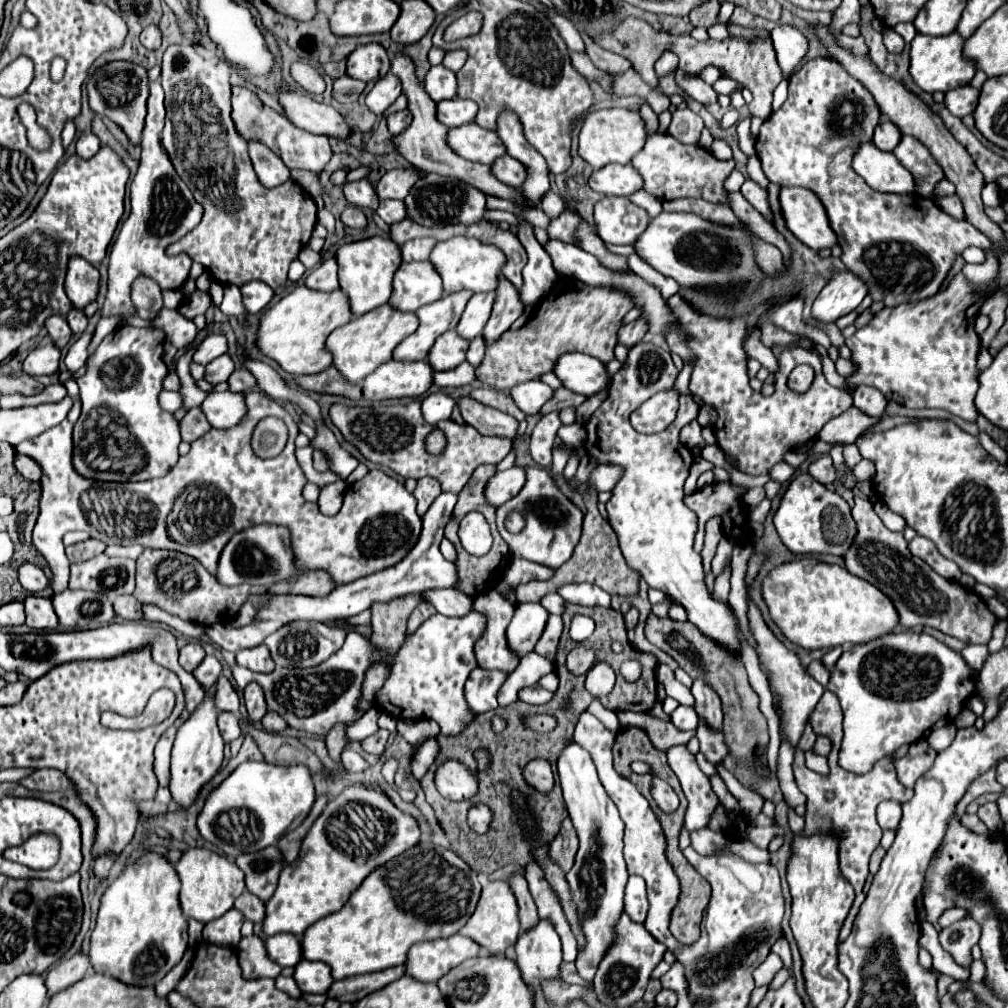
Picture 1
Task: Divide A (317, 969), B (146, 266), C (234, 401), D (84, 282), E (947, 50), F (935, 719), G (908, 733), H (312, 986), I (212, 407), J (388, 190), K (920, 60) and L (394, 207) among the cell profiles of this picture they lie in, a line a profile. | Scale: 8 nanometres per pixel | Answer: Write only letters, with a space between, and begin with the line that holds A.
A H
B
C I
D
E K
F G
J
L

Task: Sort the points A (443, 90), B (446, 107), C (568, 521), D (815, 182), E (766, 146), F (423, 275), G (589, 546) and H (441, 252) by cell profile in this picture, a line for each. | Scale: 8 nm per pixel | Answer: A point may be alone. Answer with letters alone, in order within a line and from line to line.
A
B
C
D E
F
G
H

